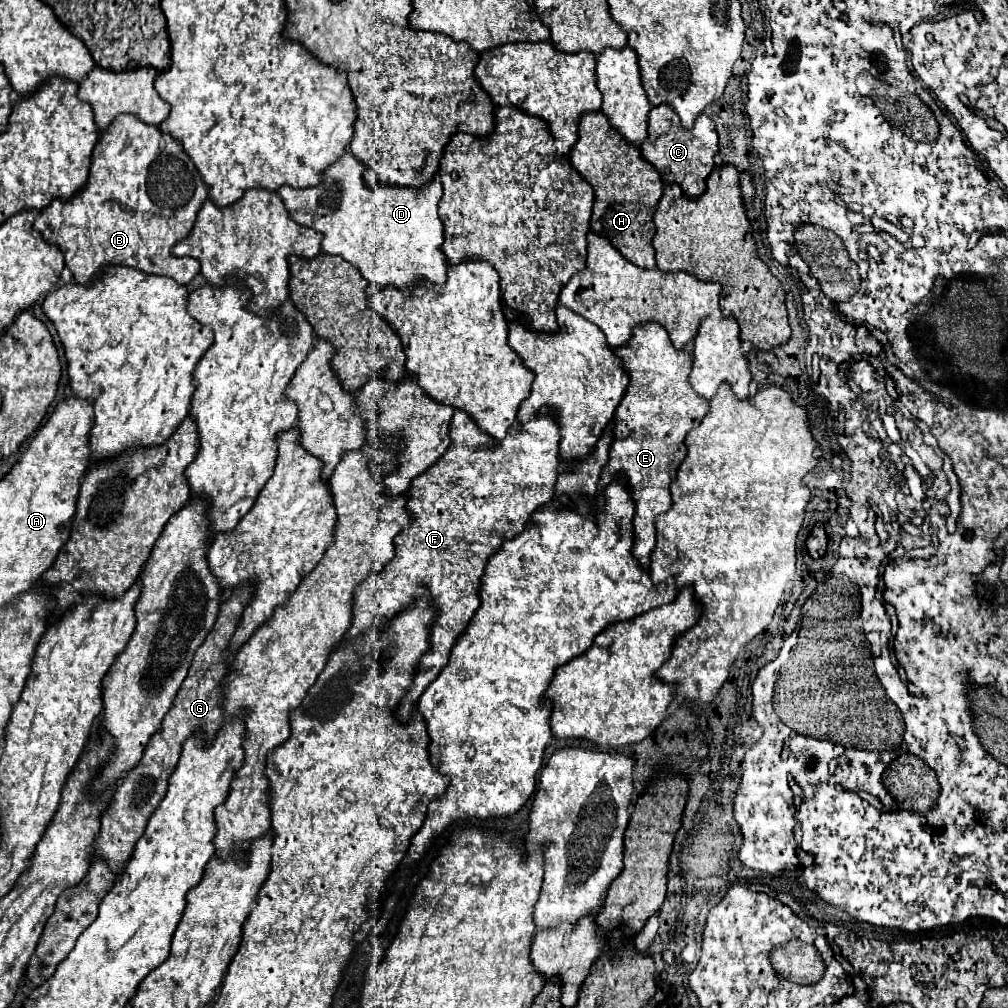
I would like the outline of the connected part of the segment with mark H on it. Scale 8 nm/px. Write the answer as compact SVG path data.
M602 111L582 115L578 135L578 145L570 151L570 163L596 193L590 231L606 237L630 263L642 269L654 269L652 237L656 229L652 217L664 191L658 171L640 157L638 145L630 145L622 139Z

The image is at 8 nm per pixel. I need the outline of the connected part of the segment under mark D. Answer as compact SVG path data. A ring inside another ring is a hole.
M346 151L324 173L326 179L322 185L308 189L280 187L278 195L296 223L324 235L322 251L326 255L340 255L360 271L368 281L368 295L396 287L410 297L422 281L442 285L448 265L440 249L444 243L444 229L438 217L438 201L442 197L440 181L428 183L422 191L392 185L370 189L364 171L366 167Z

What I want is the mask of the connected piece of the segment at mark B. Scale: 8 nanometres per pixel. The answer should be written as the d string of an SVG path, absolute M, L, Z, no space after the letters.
M118 115L94 147L86 187L70 201L54 201L50 207L42 209L34 221L34 229L42 233L44 241L56 245L64 253L66 267L80 285L94 283L106 265L130 265L144 273L166 275L180 285L188 285L200 273L200 263L186 257L174 257L170 251L178 241L190 235L196 215L206 199L208 191L200 173L170 135L162 133L154 125L142 123L134 115Z

